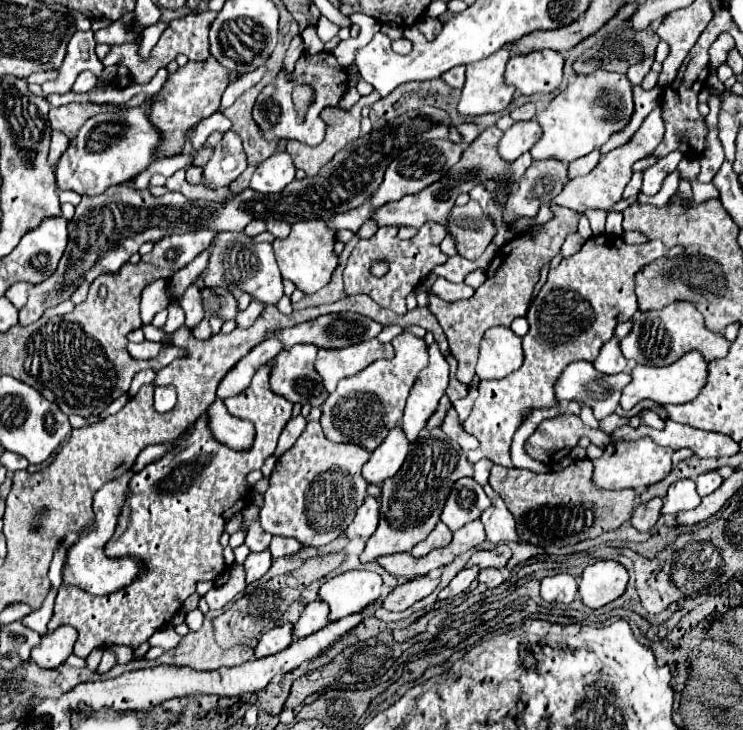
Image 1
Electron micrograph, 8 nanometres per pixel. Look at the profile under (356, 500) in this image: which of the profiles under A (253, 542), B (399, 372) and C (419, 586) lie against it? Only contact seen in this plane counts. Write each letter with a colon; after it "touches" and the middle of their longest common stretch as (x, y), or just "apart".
A: touches (264, 529)
B: touches (341, 442)
C: apart

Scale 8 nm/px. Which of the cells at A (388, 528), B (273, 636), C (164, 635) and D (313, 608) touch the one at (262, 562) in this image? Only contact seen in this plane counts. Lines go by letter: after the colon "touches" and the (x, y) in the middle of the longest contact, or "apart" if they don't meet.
A: apart
B: apart
C: apart
D: apart

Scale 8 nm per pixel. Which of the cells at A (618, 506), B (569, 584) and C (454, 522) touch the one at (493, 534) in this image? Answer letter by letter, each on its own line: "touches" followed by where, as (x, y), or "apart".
A: touches (512, 515)
B: apart
C: touches (487, 497)

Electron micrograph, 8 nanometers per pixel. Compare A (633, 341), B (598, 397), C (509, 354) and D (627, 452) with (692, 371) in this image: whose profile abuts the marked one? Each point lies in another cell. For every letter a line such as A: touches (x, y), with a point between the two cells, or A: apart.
A: touches (677, 359)
B: touches (624, 388)
C: apart
D: apart

